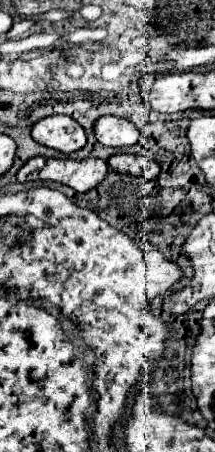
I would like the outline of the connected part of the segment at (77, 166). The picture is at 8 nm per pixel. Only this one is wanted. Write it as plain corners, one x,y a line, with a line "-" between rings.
32,158
18,170
18,182
52,180
74,188
76,192
86,192
106,178
108,166
100,158
70,160
70,158

